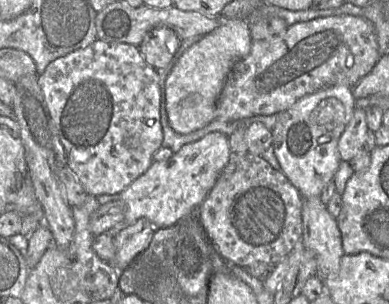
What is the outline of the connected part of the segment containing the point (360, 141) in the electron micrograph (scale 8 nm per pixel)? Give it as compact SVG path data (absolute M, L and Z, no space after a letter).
M355 108L353 116L338 141L341 161L348 162L364 149L368 131L365 110Z

